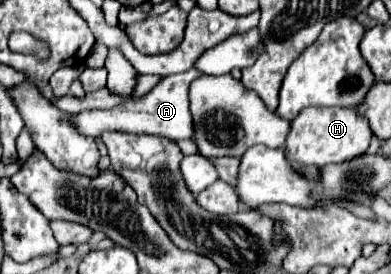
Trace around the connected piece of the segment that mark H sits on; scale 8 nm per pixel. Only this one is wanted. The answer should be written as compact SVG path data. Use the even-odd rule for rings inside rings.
M306 107L300 111L298 119L290 123L290 133L286 137L288 157L308 165L328 165L354 159L368 149L372 139L372 129L368 119L358 113L358 107Z

